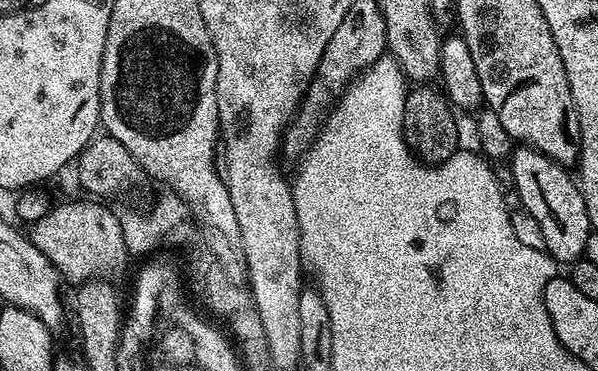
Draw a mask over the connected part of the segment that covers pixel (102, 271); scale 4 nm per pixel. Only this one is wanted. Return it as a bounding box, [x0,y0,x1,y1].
[30,199,129,283]

